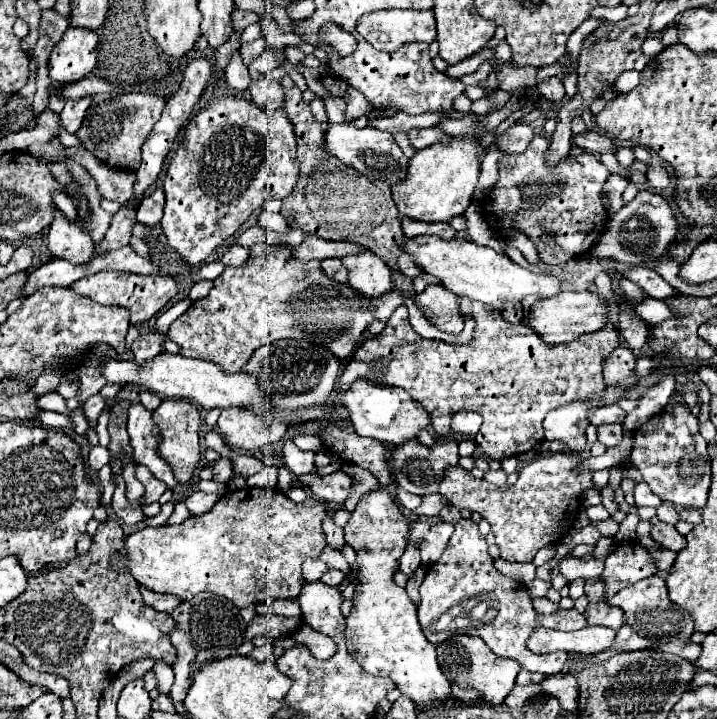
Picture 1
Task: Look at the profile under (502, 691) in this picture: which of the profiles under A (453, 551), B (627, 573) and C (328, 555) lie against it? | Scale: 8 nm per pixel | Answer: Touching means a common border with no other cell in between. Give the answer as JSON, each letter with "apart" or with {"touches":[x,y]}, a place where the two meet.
{"A":{"touches":[485,643]},"B":"apart","C":"apart"}

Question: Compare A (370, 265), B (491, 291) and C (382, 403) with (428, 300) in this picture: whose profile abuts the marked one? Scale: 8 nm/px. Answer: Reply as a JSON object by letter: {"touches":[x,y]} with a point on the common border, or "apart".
{"A":"apart","B":{"touches":[449,289]},"C":"apart"}

